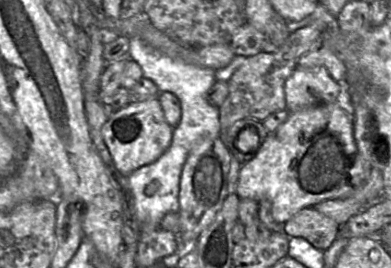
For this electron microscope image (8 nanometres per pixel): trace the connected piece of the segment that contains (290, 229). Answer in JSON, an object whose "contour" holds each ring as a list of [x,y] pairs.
{"contour":[[[314,207],[301,209],[282,226],[282,230],[290,238],[304,238],[322,251],[336,240],[339,228],[340,225],[336,221]]]}

